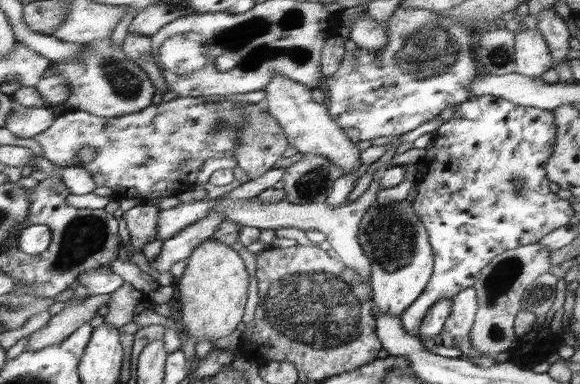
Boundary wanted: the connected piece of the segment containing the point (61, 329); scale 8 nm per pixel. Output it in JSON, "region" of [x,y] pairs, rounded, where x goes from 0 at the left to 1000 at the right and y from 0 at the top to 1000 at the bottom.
{"region":[[[159,766],[141,779],[138,792],[114,797],[103,815],[88,823],[81,846],[52,870],[45,914],[66,914],[97,904],[110,891],[138,849],[152,841],[169,815],[176,815],[190,779],[190,766]]]}

